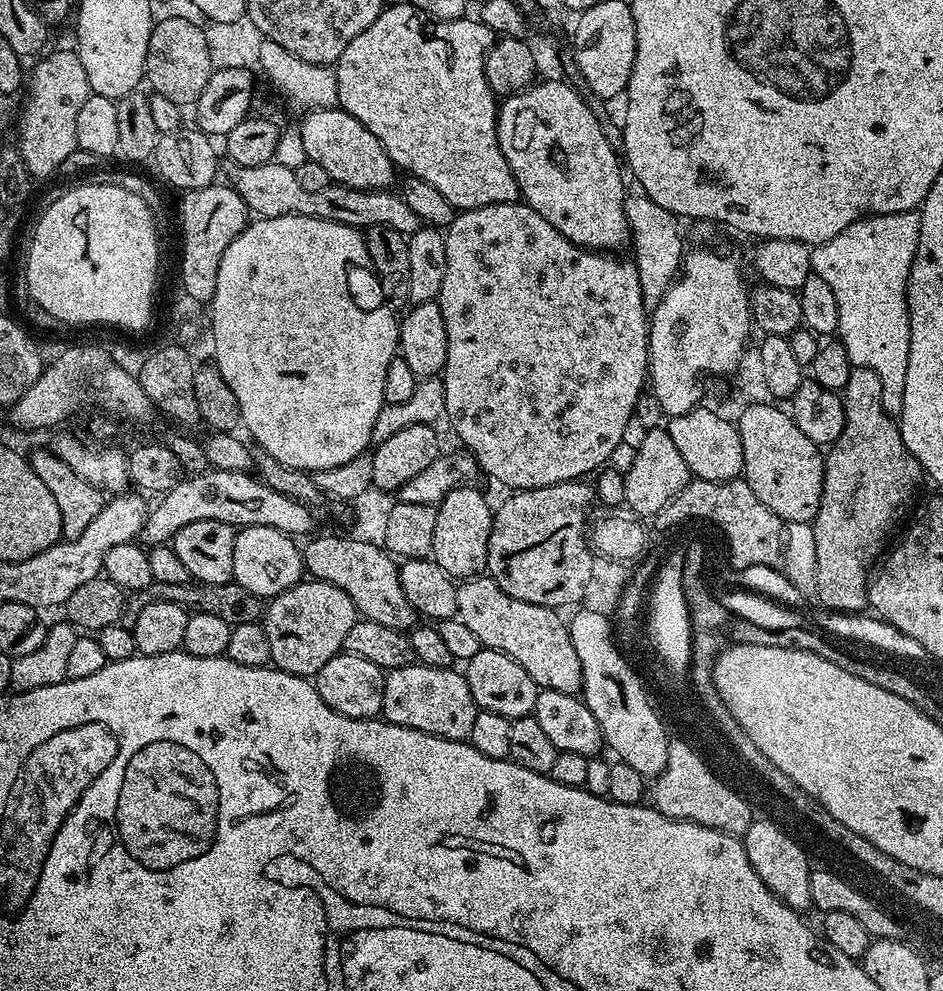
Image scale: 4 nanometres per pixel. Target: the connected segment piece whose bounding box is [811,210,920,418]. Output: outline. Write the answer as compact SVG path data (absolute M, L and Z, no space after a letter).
M919 211L891 212L881 216L864 216L842 234L811 249L814 275L827 282L838 302L838 340L843 344L849 362L857 368L869 368L882 381L882 406L889 416L899 417L902 394L906 386L906 366L910 362L910 318L908 317L908 281L918 246Z

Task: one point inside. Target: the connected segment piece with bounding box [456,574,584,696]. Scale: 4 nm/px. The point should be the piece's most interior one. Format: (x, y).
(537, 638)

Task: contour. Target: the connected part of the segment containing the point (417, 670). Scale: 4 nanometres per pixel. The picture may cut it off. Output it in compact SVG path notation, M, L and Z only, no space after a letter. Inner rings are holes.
M419 662L391 669L384 677L383 719L438 738L467 741L478 709L474 694L470 694L467 675L456 671L455 667L435 668Z

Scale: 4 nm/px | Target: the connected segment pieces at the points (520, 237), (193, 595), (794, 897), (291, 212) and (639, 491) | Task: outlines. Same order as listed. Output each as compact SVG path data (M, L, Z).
M491 204L481 208L465 208L457 211L452 223L444 232L446 242L446 278L442 278L442 290L438 303L442 318L446 322L446 362L442 379L446 390L444 416L452 423L456 436L461 440L479 471L493 476L508 490L525 488L545 488L564 484L568 480L587 477L587 472L595 473L603 469L608 459L616 452L616 447L624 440L624 431L636 412L640 391L645 391L648 374L648 326L650 312L646 307L642 286L639 284L639 271L633 261L619 260L619 255L604 250L580 248L570 242L561 232L554 230L538 210L528 204Z
M152 581L150 586L143 587L142 590L129 593L125 597L119 625L132 630L134 623L138 620L138 615L146 608L156 602L174 602L187 609L189 613L206 613L217 615L227 624L246 625L255 623L263 613L261 599L250 594L245 587L235 581L224 584L201 584L199 582L179 583L171 585L168 582Z
M760 818L753 819L752 825L748 827L742 839L746 854L750 858L750 866L754 866L758 878L762 878L762 882L766 882L770 891L789 904L793 910L801 914L807 913L812 908L810 878L813 869L808 868L810 856L803 845L789 835L779 823L776 825L772 820Z
M275 162L262 166L233 167L230 186L236 195L246 202L249 213L260 218L278 218L279 216L305 216L322 218L330 222L342 222L351 228L367 230L374 226L386 226L398 230L409 237L422 221L410 206L395 191L371 188L358 190L345 184L330 182L322 190L302 190L296 177L296 169L287 168Z
M667 427L652 428L640 440L640 445L636 448L636 453L632 456L632 465L623 473L625 478L625 500L627 507L632 507L631 511L637 517L648 518L656 517L662 509L669 504L682 490L687 486L689 480L693 479L692 471L686 466L682 454L678 454L678 449L674 447L674 441L671 440Z

